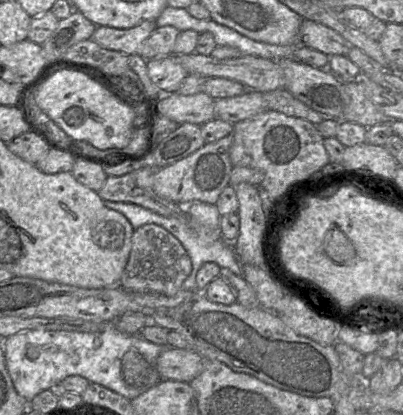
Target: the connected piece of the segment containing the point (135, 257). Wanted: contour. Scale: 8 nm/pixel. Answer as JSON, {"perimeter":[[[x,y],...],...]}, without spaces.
{"perimeter":[[[145,224],[134,230],[130,255],[121,277],[121,287],[137,293],[175,295],[192,270],[191,259],[180,241],[162,226]]]}

